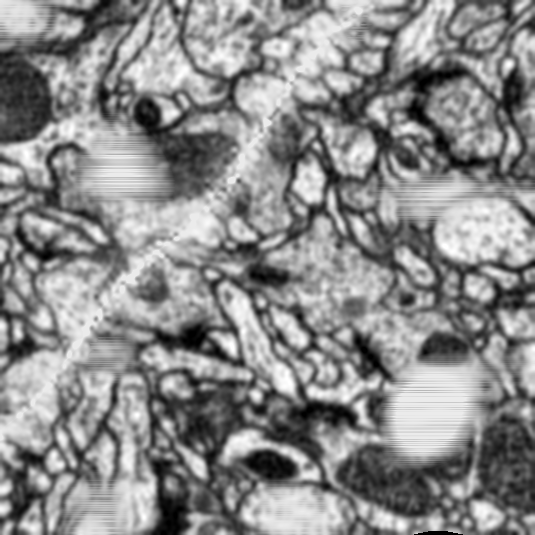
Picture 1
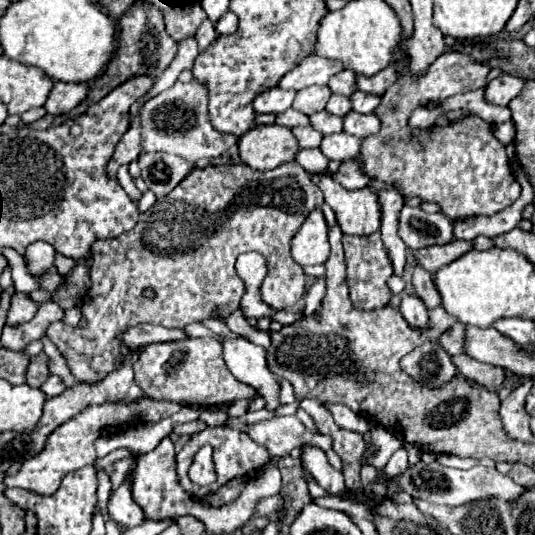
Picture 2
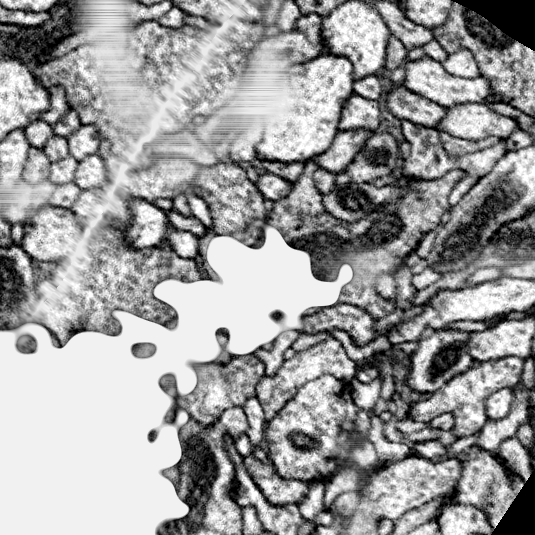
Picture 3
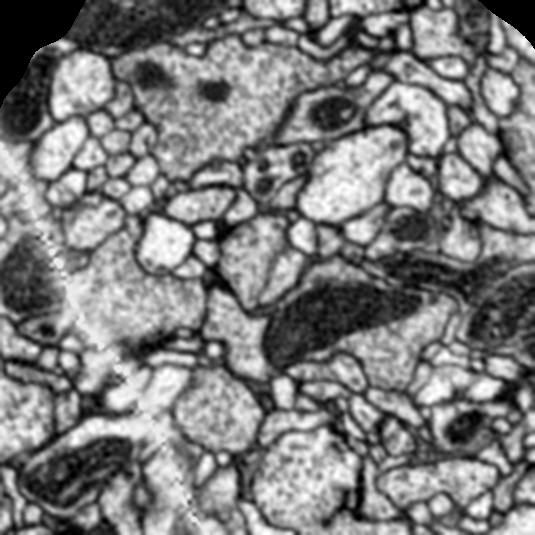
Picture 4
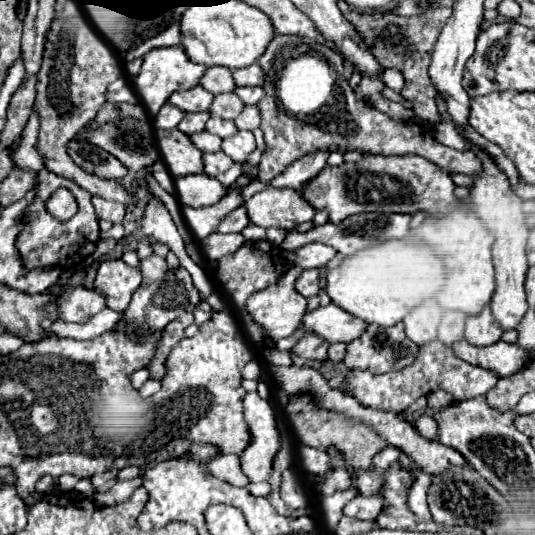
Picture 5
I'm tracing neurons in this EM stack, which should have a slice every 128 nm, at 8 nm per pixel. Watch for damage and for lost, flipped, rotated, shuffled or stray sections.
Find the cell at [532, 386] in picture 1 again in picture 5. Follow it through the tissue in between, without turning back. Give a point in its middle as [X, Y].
[482, 330]

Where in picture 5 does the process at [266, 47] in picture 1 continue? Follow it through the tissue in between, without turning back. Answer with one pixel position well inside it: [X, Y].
[170, 116]

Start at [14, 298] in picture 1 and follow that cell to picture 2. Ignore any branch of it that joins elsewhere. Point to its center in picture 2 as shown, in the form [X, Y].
[38, 370]

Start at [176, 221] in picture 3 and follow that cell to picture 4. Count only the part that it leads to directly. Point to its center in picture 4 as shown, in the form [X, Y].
[192, 267]

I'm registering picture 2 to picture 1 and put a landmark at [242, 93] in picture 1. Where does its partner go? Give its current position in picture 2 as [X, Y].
[258, 150]

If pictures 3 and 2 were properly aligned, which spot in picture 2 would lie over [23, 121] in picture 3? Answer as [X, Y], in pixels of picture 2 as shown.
[336, 60]

